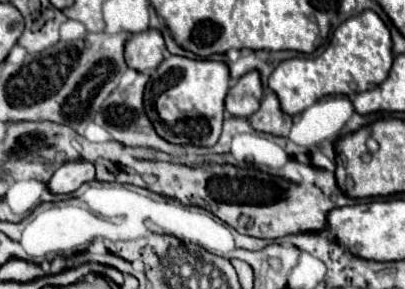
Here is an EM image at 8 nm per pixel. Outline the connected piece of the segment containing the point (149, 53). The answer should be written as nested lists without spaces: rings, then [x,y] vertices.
[[[157,30],[131,34],[125,44],[125,62],[137,72],[149,72],[151,68],[157,68],[157,64],[161,64],[163,50],[165,42]]]

